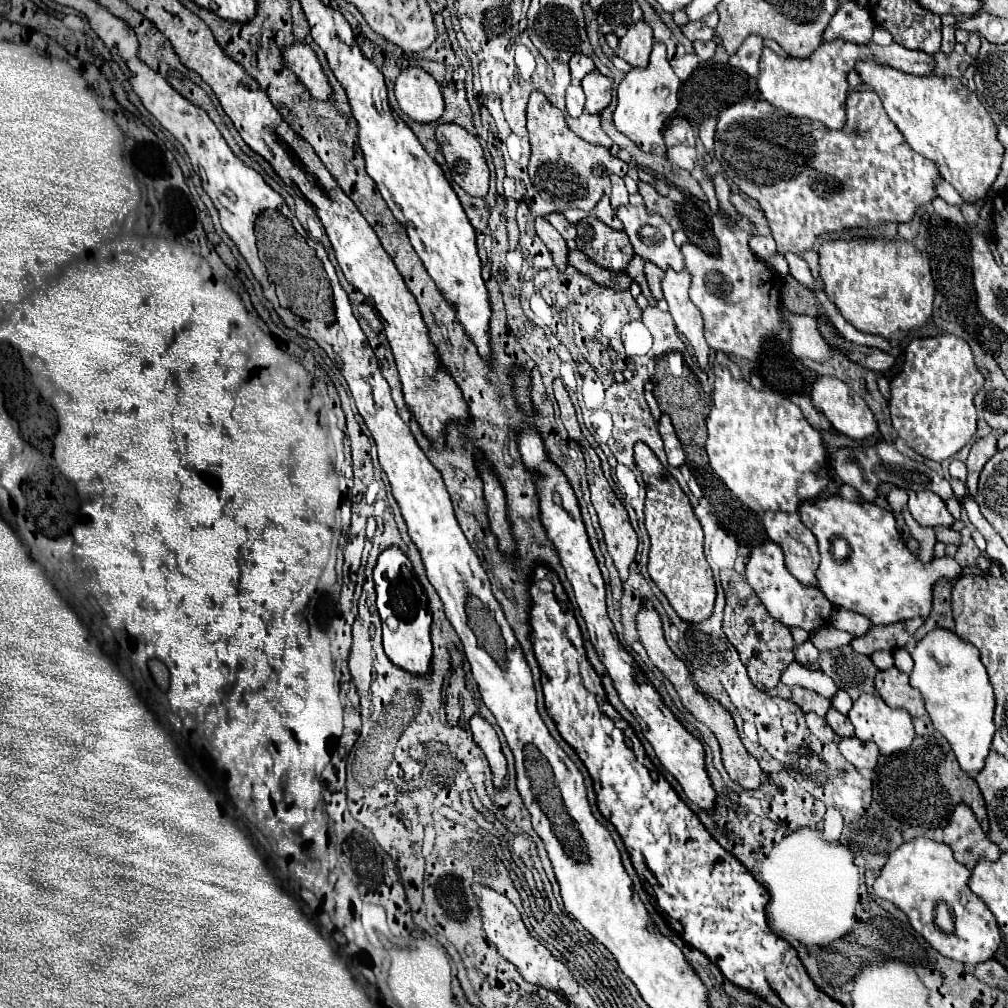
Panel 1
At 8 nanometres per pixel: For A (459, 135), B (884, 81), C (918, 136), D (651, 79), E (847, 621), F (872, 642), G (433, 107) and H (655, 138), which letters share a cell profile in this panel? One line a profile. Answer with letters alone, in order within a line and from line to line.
A
B C
D H
E
F
G

